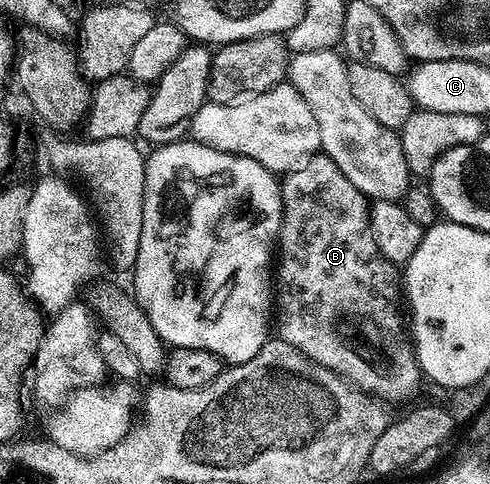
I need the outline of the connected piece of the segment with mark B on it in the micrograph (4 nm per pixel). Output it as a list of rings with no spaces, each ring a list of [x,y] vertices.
[[[325,154],[313,156],[306,165],[295,172],[285,173],[282,185],[282,231],[278,233],[276,245],[276,332],[284,342],[296,346],[308,358],[312,358],[320,366],[332,369],[338,375],[346,377],[357,387],[379,397],[385,397],[390,388],[390,380],[398,392],[406,392],[417,380],[420,380],[420,369],[411,343],[402,337],[402,324],[404,328],[404,316],[398,313],[398,304],[394,299],[400,296],[400,280],[394,277],[395,265],[380,254],[376,242],[370,237],[370,204],[368,198],[340,171],[340,166],[332,162]]]

